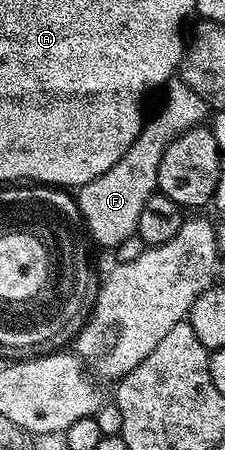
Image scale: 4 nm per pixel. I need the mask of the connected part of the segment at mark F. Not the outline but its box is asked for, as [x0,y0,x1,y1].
[75,80,206,250]

